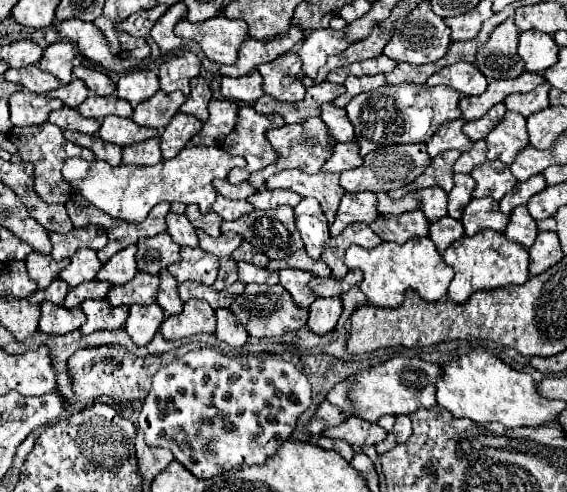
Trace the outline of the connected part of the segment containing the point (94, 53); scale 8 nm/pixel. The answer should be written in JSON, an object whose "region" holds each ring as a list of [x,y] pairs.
{"region":[[[66,19],[58,25],[62,37],[66,37],[68,41],[76,43],[80,53],[98,63],[100,67],[104,67],[106,71],[112,71],[112,73],[126,73],[130,69],[140,69],[144,67],[146,63],[150,61],[140,61],[140,59],[120,59],[120,57],[114,57],[108,49],[108,41],[106,37],[100,33],[100,29],[94,25],[94,23],[88,23],[88,21],[78,21],[78,19]]]}

